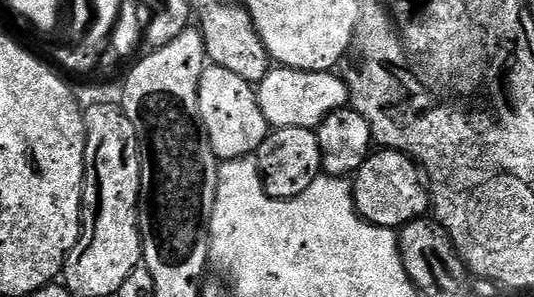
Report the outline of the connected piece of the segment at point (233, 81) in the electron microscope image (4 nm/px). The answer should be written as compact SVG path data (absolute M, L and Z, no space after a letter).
M214 65L204 66L203 76L199 82L199 118L203 121L203 129L213 149L216 159L246 159L254 156L269 133L265 113L261 113L259 96L256 88L245 82L237 73L229 73L229 69L221 69Z

